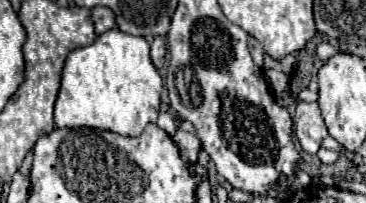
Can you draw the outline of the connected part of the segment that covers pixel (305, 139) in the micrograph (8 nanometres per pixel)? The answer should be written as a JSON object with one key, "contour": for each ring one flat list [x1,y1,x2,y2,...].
{"contour":[[298,102,294,114,294,134,304,152,316,154,320,142,328,136,326,124,320,116,318,102]]}

